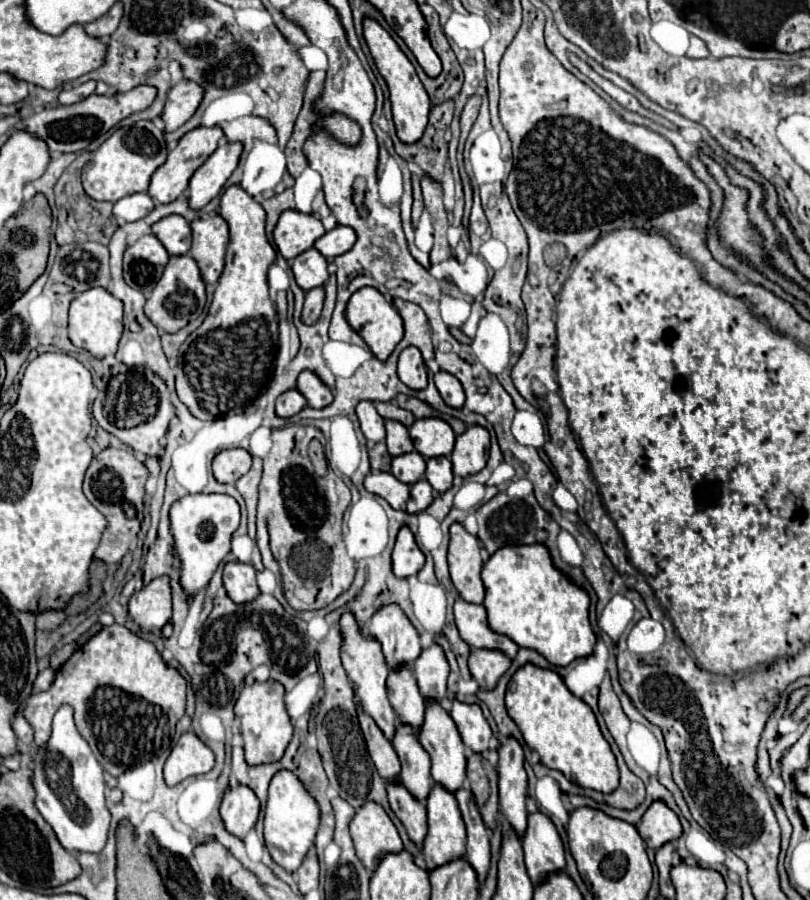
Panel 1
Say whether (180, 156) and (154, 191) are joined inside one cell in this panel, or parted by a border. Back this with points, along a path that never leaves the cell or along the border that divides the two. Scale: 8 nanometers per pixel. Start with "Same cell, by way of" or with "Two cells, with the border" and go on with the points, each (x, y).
Same cell, by way of (163, 173)

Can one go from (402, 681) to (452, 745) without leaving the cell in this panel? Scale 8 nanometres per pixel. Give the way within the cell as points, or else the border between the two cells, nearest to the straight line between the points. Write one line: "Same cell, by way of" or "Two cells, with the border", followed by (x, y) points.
Two cells, with the border (416, 734), (418, 734), (419, 727), (422, 727), (423, 724), (425, 710), (424, 698)

